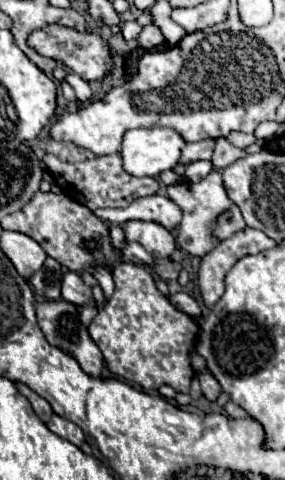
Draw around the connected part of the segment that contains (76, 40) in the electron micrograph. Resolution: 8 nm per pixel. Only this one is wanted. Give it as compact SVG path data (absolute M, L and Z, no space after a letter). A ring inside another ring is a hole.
M50 23L50 27L40 27L28 35L28 45L42 57L50 57L54 61L64 63L72 69L80 79L92 83L100 81L114 71L114 53L112 47L102 39L98 31L74 31L72 27L62 27L58 23Z

